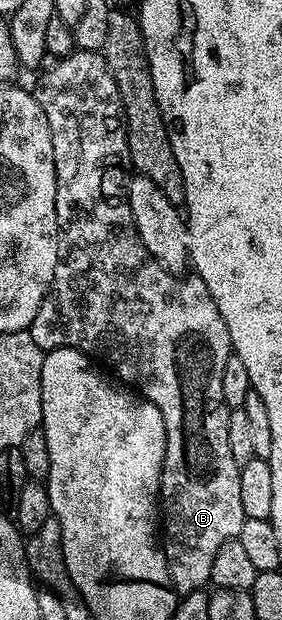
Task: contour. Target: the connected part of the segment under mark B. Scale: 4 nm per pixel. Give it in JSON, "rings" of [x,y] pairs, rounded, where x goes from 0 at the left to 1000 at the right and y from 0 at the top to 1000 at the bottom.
{"rings":[[[273,79],[213,94],[149,121],[124,155],[167,185],[195,250],[202,423],[188,456],[96,535],[152,565],[277,563],[319,577],[362,576],[447,623],[482,623],[518,647],[564,656],[592,695],[564,821],[578,829],[578,890],[599,932],[642,960],[727,950],[745,942],[748,908],[762,908],[777,882],[840,868],[872,837],[848,805],[855,753],[833,747],[805,715],[816,658],[791,644],[791,590],[826,568],[805,521],[791,521],[734,456],[695,444],[624,447],[585,434],[599,431],[532,411],[486,376],[436,297],[457,250],[443,181],[429,176],[422,140],[408,140],[369,90]]]}

